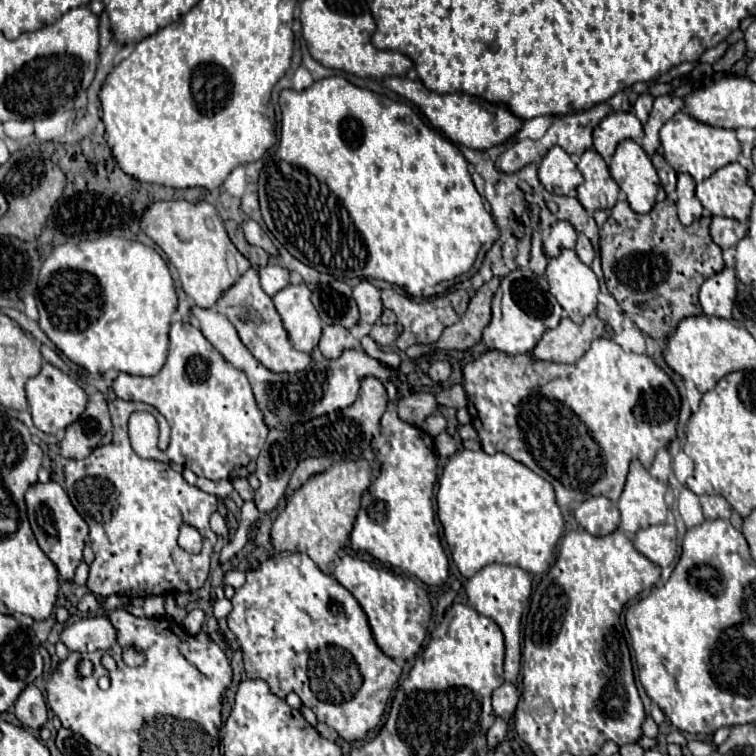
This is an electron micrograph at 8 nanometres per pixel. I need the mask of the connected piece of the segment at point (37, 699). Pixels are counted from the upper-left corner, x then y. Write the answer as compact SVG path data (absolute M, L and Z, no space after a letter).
M32 683L28 685L16 705L14 705L14 715L18 717L18 721L30 729L40 729L46 719L48 719L48 713L46 713L46 703L44 703L44 697L40 693L40 689Z

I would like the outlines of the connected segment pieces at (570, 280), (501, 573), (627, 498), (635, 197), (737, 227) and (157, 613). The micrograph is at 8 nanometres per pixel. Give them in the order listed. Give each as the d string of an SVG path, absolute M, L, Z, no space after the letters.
M564 249L558 257L548 259L544 275L546 275L546 281L548 281L550 293L556 297L556 301L562 305L562 309L568 313L568 317L574 323L582 323L584 317L588 317L596 311L596 305L598 305L598 279L596 279L594 271L588 265L580 263L576 251Z
M486 565L480 569L474 577L468 579L466 583L466 595L468 603L480 613L498 623L498 627L504 633L504 643L506 643L506 657L504 657L504 679L506 681L516 681L520 673L520 619L524 613L524 607L528 605L532 593L532 581L526 571L520 567L510 567L510 565Z
M632 461L624 491L618 499L622 529L636 533L644 527L664 523L668 515L666 491L668 487L654 479L640 461Z
M626 139L616 147L614 163L610 161L612 167L614 181L626 193L630 207L636 213L648 213L656 201L660 179L644 149L636 141Z
M714 217L712 225L710 225L710 235L716 245L720 245L722 249L728 249L746 235L746 227L740 225L736 219Z
M150 595L150 597L146 597L144 615L146 617L164 617L166 615L164 601L166 601L166 595Z

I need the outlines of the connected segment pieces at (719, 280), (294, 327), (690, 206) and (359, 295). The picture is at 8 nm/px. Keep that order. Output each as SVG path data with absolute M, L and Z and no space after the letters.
M724 269L704 281L700 289L700 305L703 313L730 319L736 297L736 275L732 269Z
M286 285L274 295L274 307L290 335L294 349L312 353L320 339L320 317L310 301L310 289L300 285Z
M680 173L678 175L678 187L676 187L676 205L678 205L678 219L682 225L690 225L702 215L702 203L698 201L694 193L694 179L690 175Z
M360 281L354 287L354 301L356 301L358 309L360 309L360 319L362 321L374 323L382 315L380 291L370 281Z

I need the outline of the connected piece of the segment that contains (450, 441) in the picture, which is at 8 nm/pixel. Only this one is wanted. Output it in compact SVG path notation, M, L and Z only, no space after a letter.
M442 433L436 437L436 447L438 447L438 455L442 457L450 457L458 451L458 443L454 437L450 437L448 433Z

